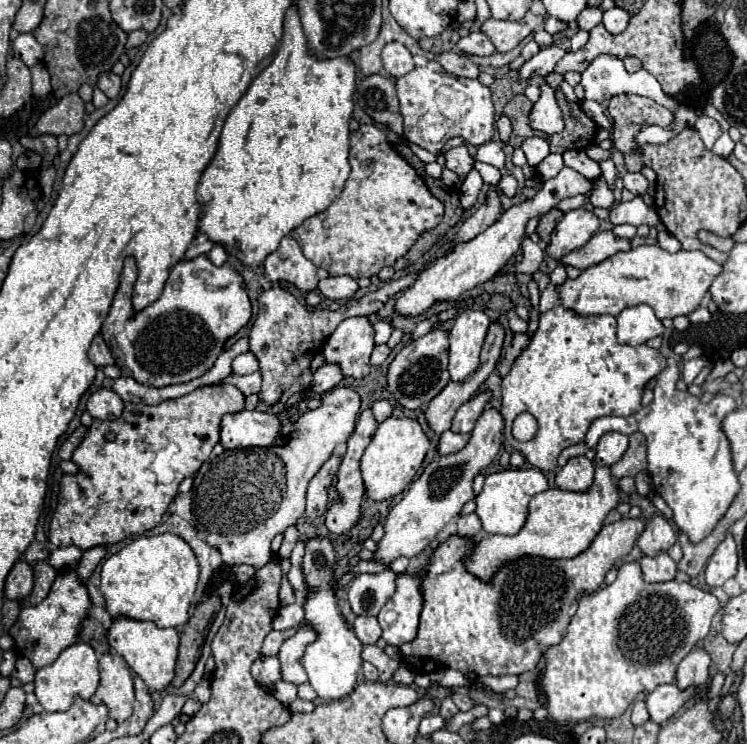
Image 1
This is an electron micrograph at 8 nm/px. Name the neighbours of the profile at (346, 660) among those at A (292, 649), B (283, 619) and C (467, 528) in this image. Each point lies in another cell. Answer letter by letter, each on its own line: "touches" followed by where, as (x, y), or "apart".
A: touches (305, 649)
B: touches (303, 611)
C: apart

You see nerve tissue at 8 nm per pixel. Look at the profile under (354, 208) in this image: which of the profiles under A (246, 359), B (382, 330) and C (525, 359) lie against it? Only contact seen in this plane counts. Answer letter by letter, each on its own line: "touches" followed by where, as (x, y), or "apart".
A: apart
B: apart
C: apart

